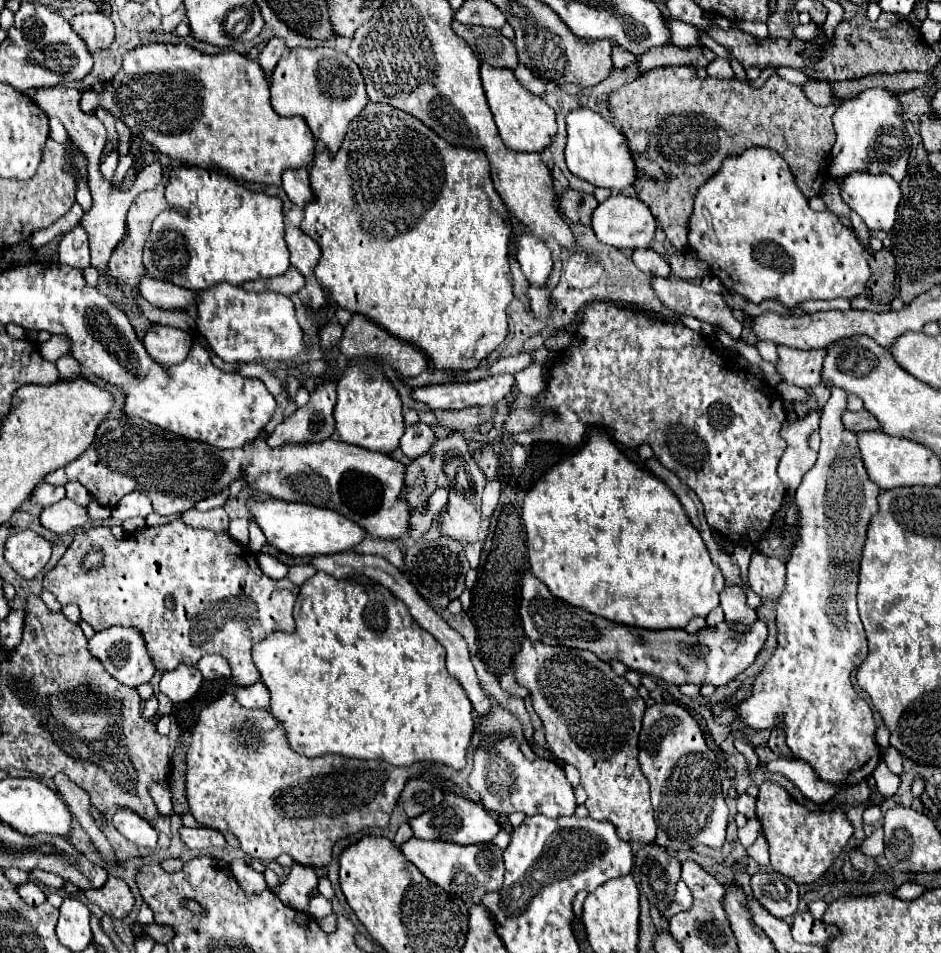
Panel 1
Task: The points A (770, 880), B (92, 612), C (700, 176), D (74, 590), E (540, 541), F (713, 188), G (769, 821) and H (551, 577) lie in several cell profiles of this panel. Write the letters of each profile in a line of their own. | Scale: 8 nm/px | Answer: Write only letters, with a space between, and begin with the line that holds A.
A
B D
C
E H
F
G

